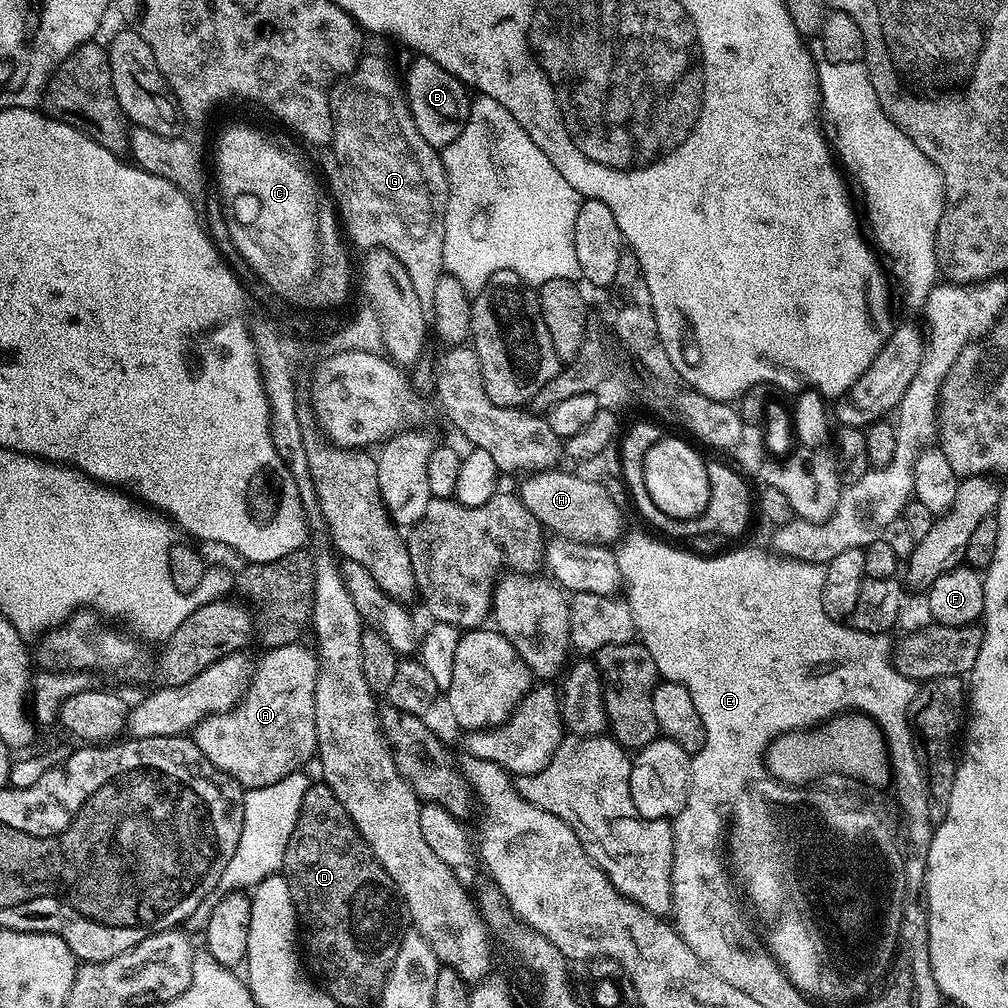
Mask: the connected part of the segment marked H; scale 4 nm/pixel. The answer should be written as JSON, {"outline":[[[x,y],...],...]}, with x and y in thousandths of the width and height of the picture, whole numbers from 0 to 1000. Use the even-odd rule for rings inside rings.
{"outline":[[[556,467],[531,468],[519,475],[521,478],[514,485],[514,491],[522,502],[522,506],[526,506],[526,510],[530,510],[530,514],[534,514],[534,518],[545,529],[552,528],[548,530],[555,530],[561,536],[569,536],[573,540],[610,541],[620,531],[619,512],[615,509],[615,504],[611,501],[610,494],[603,489],[602,482],[594,480],[591,476],[582,476],[579,472],[570,472],[567,468]]]}

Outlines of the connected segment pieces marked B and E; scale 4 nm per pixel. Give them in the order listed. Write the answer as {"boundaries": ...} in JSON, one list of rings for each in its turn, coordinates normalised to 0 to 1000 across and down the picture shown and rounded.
{"boundaries":[[[[414,55],[412,59],[413,61],[405,67],[405,87],[403,83],[405,108],[411,117],[411,125],[415,125],[415,133],[419,133],[419,137],[423,137],[423,141],[427,141],[427,145],[438,149],[443,143],[450,141],[450,137],[454,137],[454,133],[458,133],[458,129],[462,125],[466,102],[465,88],[450,73],[438,69],[438,65],[435,65],[435,62],[419,55]]],[[[647,531],[648,533],[625,532],[610,545],[610,549],[616,574],[621,580],[621,587],[623,583],[621,594],[625,601],[625,609],[629,609],[631,631],[634,638],[638,639],[641,645],[645,645],[645,653],[649,653],[652,668],[659,675],[669,675],[681,681],[681,685],[685,685],[685,692],[688,692],[688,700],[692,700],[692,708],[698,717],[698,738],[686,751],[685,774],[690,774],[690,778],[702,778],[702,774],[710,774],[710,770],[718,770],[722,762],[730,762],[730,758],[738,758],[738,754],[750,754],[753,749],[758,748],[762,738],[774,726],[785,725],[786,718],[799,718],[799,715],[809,715],[813,710],[817,712],[819,708],[828,711],[831,706],[829,702],[850,702],[851,705],[858,706],[870,718],[869,722],[875,727],[879,741],[887,747],[885,757],[889,786],[895,793],[905,794],[905,801],[899,812],[907,812],[905,816],[907,819],[922,817],[925,799],[919,781],[919,766],[914,755],[913,758],[909,755],[909,746],[905,743],[907,722],[901,719],[901,706],[903,707],[905,694],[911,686],[910,676],[900,675],[895,669],[891,669],[891,665],[885,660],[883,654],[882,640],[880,638],[877,640],[873,631],[864,631],[840,618],[824,615],[819,605],[815,605],[815,577],[818,561],[805,560],[799,556],[786,556],[783,552],[775,552],[769,547],[766,547],[767,549],[757,548],[754,544],[734,544],[731,548],[720,549],[719,552],[689,552],[687,548],[678,548],[675,544],[666,544],[665,541],[658,540],[658,538],[663,538],[650,531]]]]}

